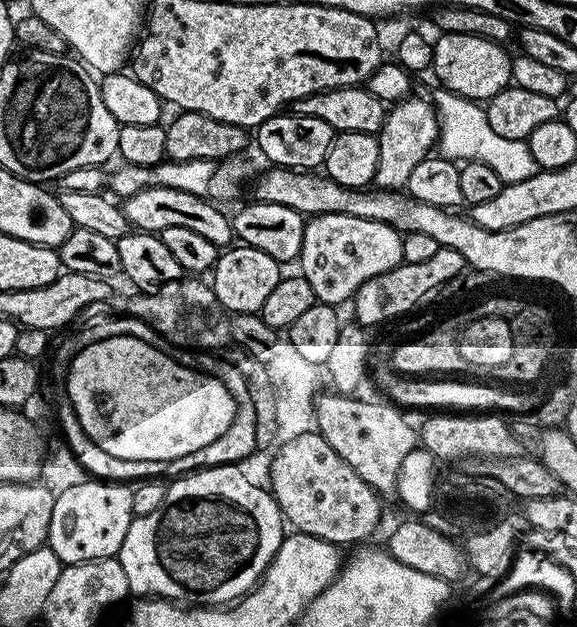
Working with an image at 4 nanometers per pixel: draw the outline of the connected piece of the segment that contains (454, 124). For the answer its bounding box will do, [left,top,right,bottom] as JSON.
[430,87,540,185]

